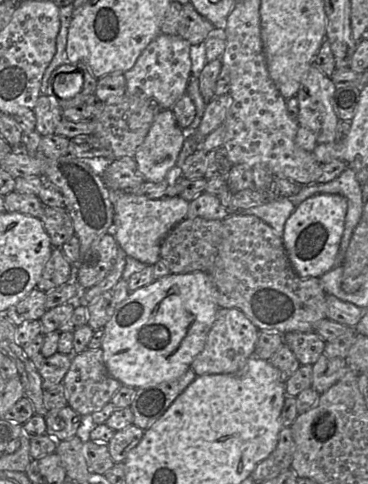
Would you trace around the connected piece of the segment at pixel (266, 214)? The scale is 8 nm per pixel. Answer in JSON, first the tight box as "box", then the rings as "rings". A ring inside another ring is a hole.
{"box":[236,197,295,238],"rings":[[[272,197],[260,206],[240,210],[236,213],[258,217],[271,226],[278,237],[282,238],[285,222],[294,209],[295,206],[289,197]]]}

